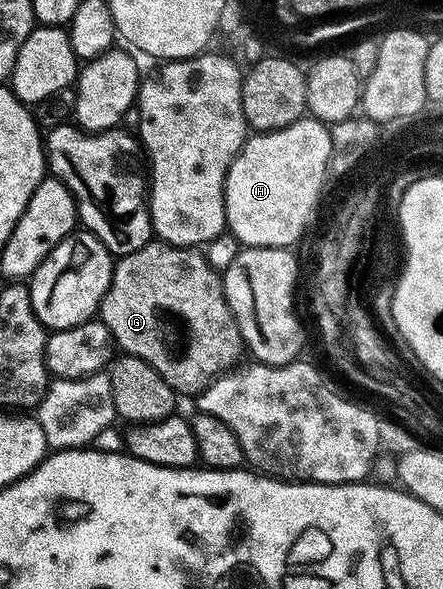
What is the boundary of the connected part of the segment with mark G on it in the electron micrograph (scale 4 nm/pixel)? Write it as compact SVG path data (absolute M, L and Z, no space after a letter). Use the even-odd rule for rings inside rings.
M151 241L145 243L140 249L136 249L136 253L121 256L114 264L114 272L112 273L112 281L108 285L108 293L104 293L102 298L100 321L108 329L113 346L119 352L135 355L144 361L148 361L148 365L152 365L152 369L156 369L156 373L160 373L160 377L164 377L164 381L168 381L168 385L175 393L182 394L183 391L184 394L190 395L190 397L197 396L198 392L205 389L213 379L217 379L219 375L231 370L239 362L237 359L244 355L242 334L232 317L232 309L228 309L228 301L224 297L224 289L222 288L221 274L214 271L212 265L208 265L206 256L201 250L192 247L174 247L171 243Z

